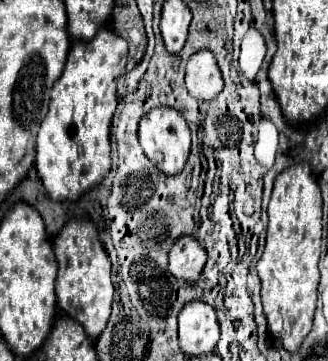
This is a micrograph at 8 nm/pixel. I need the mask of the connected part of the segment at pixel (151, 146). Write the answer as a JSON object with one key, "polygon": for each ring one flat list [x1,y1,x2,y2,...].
{"polygon":[[159,107,149,111,139,125,139,143,151,163,165,175,179,175,189,159,189,149,191,149,191,135,185,119,181,117,179,111,169,109,169,107]]}

